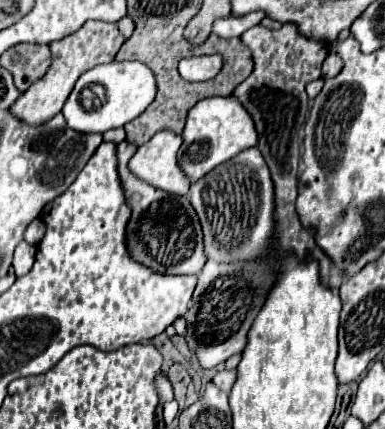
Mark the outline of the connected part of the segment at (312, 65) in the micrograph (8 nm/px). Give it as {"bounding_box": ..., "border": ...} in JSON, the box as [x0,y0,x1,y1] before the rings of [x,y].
{"bounding_box":[232,24,332,282],"border":[[[282,24],[278,30],[268,30],[262,26],[254,26],[246,30],[242,36],[242,42],[250,48],[254,58],[254,70],[252,74],[242,80],[234,92],[232,98],[236,98],[252,116],[258,132],[258,148],[272,172],[272,180],[276,186],[276,222],[278,222],[278,248],[280,250],[294,250],[298,258],[316,258],[320,262],[320,278],[322,282],[328,282],[330,270],[332,270],[332,258],[326,256],[324,250],[316,244],[316,230],[304,228],[298,212],[296,212],[296,194],[298,194],[298,132],[304,124],[304,118],[308,114],[308,96],[306,96],[306,84],[312,80],[322,78],[322,62],[328,56],[328,46],[316,40],[310,40],[302,34],[298,34],[298,28],[288,24]]]}

